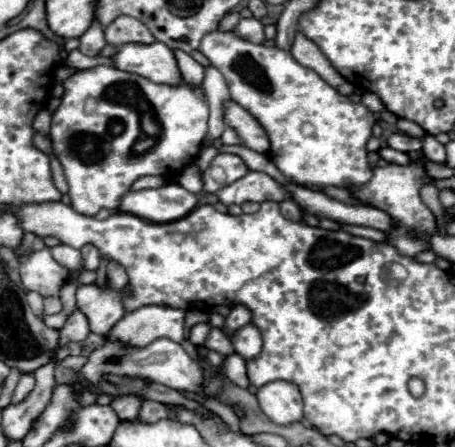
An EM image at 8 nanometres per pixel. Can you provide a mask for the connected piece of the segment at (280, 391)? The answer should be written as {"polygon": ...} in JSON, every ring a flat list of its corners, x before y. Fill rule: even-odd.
{"polygon":[[275,380,257,390,259,408,263,414,279,426,289,426,303,418,303,400,295,384]]}

